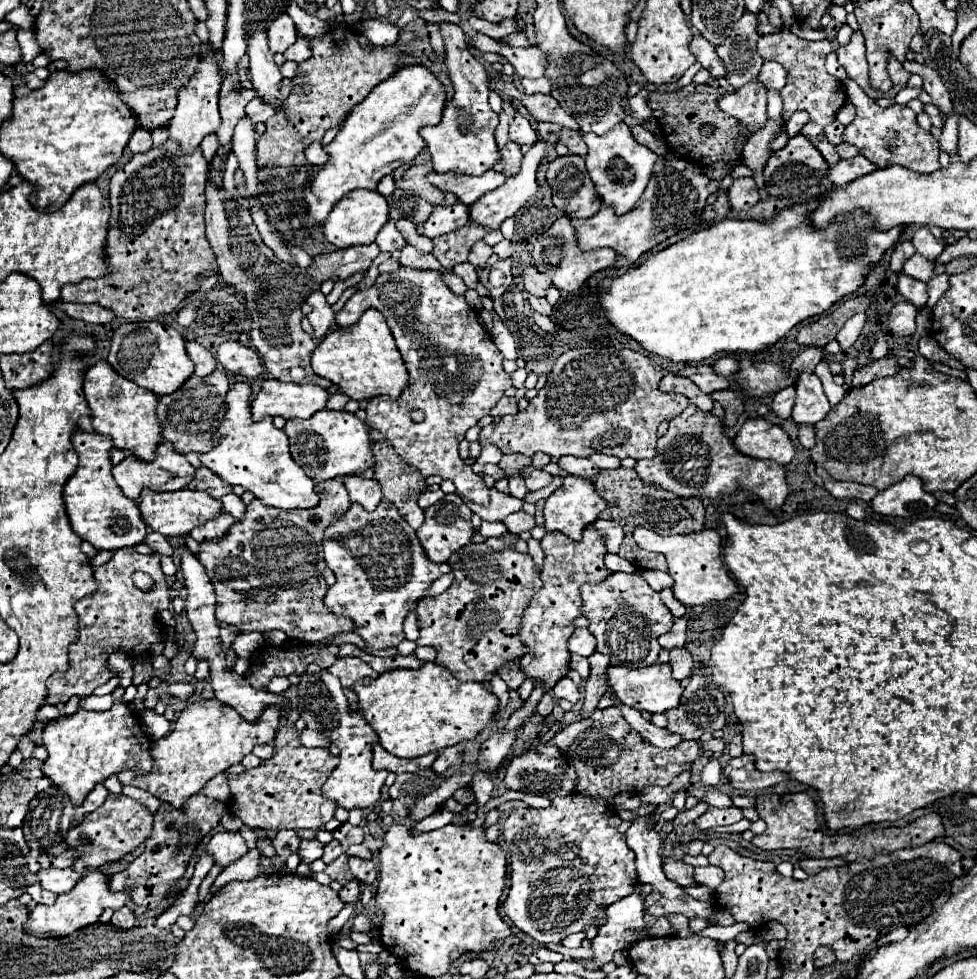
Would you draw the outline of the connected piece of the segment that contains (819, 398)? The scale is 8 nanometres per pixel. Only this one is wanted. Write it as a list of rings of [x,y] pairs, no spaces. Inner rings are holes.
[[[802,373],[796,381],[796,405],[792,409],[794,423],[818,423],[830,411],[830,403],[822,391],[822,383],[814,373]]]

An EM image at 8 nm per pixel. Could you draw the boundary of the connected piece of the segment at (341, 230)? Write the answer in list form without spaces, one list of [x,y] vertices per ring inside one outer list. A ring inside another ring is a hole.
[[[350,191],[344,199],[340,199],[340,203],[336,203],[328,219],[324,221],[324,235],[338,249],[350,245],[366,245],[376,239],[378,231],[386,221],[388,221],[388,203],[384,195],[380,195],[378,191]]]

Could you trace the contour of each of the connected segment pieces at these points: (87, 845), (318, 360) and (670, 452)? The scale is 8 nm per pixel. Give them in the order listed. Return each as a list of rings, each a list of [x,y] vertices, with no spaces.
[[[108,795],[100,809],[88,813],[80,825],[68,829],[66,843],[70,849],[78,851],[78,857],[86,863],[88,869],[98,869],[104,863],[116,861],[126,853],[134,851],[146,837],[150,837],[154,815],[136,799],[126,795]]]
[[[366,309],[358,323],[348,329],[336,327],[334,331],[328,331],[328,335],[322,337],[312,351],[312,369],[316,375],[336,383],[342,393],[356,401],[376,395],[396,397],[408,385],[406,367],[386,325],[386,319],[378,309]]]
[[[692,403],[676,417],[668,421],[668,431],[658,439],[658,453],[654,459],[640,459],[636,463],[638,475],[646,483],[656,483],[662,489],[668,489],[676,493],[678,497],[718,497],[720,493],[734,493],[736,489],[750,489],[754,491],[768,509],[778,509],[786,495],[788,495],[788,481],[786,481],[786,471],[782,465],[770,459],[754,459],[744,453],[740,453],[734,447],[734,441],[724,433],[724,423],[720,417],[712,413],[704,413],[698,407],[692,407]]]

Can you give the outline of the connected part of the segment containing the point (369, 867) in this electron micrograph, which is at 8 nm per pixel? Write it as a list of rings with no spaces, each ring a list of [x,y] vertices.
[[[350,857],[348,865],[350,865],[350,871],[354,873],[356,879],[366,881],[366,883],[374,883],[374,879],[376,879],[374,861],[366,861],[366,859],[360,859],[360,857]]]

